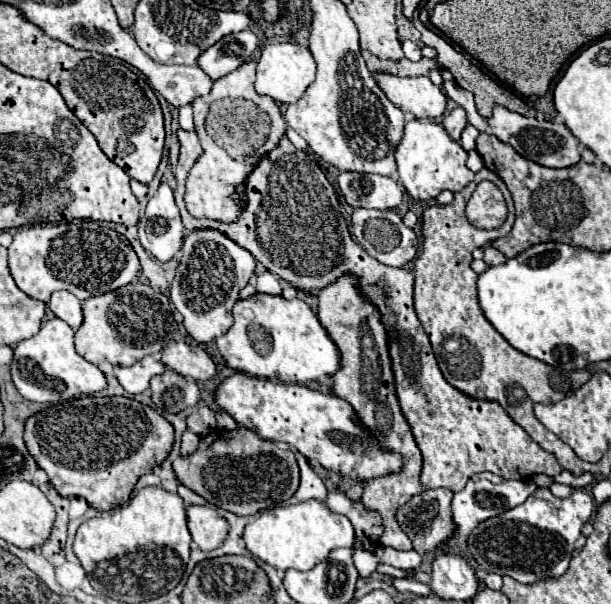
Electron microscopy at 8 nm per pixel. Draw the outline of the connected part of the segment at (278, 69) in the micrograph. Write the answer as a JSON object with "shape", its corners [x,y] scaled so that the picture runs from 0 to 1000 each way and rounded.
{"shape":[[[476,70],[440,73],[430,79],[430,86],[421,99],[417,149],[421,149],[421,156],[440,159],[457,172],[486,169],[512,132],[516,132],[516,99],[512,99],[509,86],[489,73],[476,73]]]}

